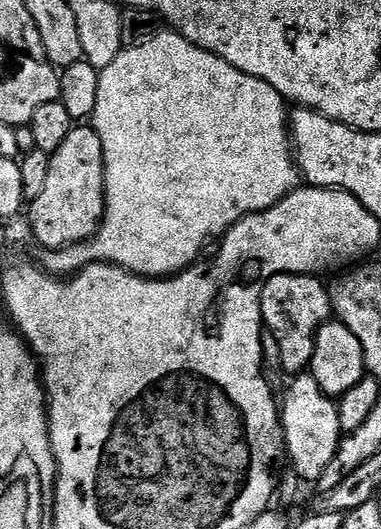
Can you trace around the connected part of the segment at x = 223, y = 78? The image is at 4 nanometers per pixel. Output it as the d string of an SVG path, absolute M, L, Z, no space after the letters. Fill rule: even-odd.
M157 31L138 45L130 45L120 50L114 61L105 69L99 70L98 99L90 118L91 128L95 129L98 139L102 139L104 152L104 220L99 229L86 241L76 245L68 245L65 249L53 249L43 254L42 265L53 275L71 275L88 265L103 263L116 265L136 273L139 277L171 277L195 265L204 244L213 237L219 238L227 233L228 228L243 217L252 213L266 211L292 192L298 185L298 170L294 160L294 150L290 144L290 125L286 120L286 102L270 83L258 79L254 75L246 75L246 71L238 71L238 67L230 67L226 59L214 55L205 49L199 49L183 35L175 31Z

